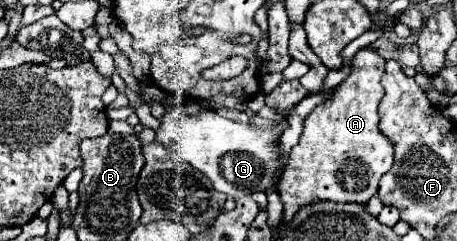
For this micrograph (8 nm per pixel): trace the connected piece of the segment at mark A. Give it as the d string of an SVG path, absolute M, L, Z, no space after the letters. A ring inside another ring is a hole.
M363 47L351 65L345 81L331 89L329 97L319 103L305 119L299 143L291 149L277 191L283 201L283 215L293 217L301 205L319 199L337 203L367 203L377 193L381 177L393 165L391 141L379 133L379 101L383 97L381 77L385 59L375 49Z

